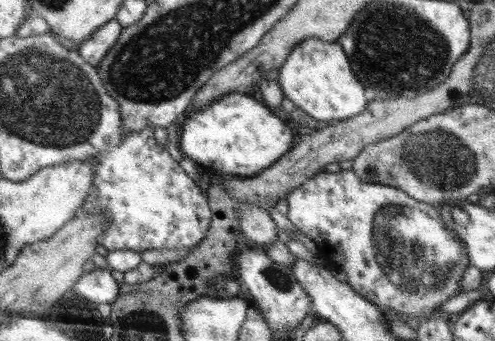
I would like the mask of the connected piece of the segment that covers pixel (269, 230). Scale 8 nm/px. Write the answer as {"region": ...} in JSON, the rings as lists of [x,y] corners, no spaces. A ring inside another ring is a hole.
{"region":[[[241,204],[238,207],[236,214],[242,233],[245,234],[256,245],[255,249],[259,249],[266,253],[266,249],[269,246],[272,246],[272,243],[278,239],[278,227],[271,219],[268,211],[253,204]]]}

